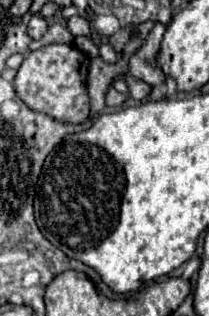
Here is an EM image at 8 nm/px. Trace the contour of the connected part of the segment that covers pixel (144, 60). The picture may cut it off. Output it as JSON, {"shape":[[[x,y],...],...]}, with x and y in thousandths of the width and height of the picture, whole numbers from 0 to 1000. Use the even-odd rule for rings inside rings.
{"shape":[[[746,76],[737,95],[708,108],[699,133],[679,139],[679,152],[641,171],[641,241],[660,253],[689,253],[708,266],[775,266],[794,253],[785,228],[746,196],[785,95],[794,95],[785,76]]]}

